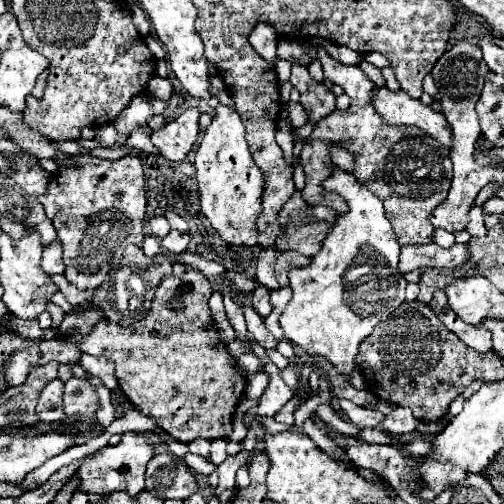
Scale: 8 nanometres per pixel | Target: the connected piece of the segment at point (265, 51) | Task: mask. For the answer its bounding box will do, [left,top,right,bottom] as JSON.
[250,24,278,68]

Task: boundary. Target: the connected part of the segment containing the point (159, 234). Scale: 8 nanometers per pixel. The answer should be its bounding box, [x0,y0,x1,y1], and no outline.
[148,216,172,238]

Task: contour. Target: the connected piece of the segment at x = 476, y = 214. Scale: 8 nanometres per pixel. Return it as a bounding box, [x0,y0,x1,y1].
[466,206,486,236]

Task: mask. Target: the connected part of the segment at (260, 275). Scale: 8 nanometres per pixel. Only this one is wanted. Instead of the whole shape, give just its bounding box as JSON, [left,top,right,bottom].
[256,250,280,290]

